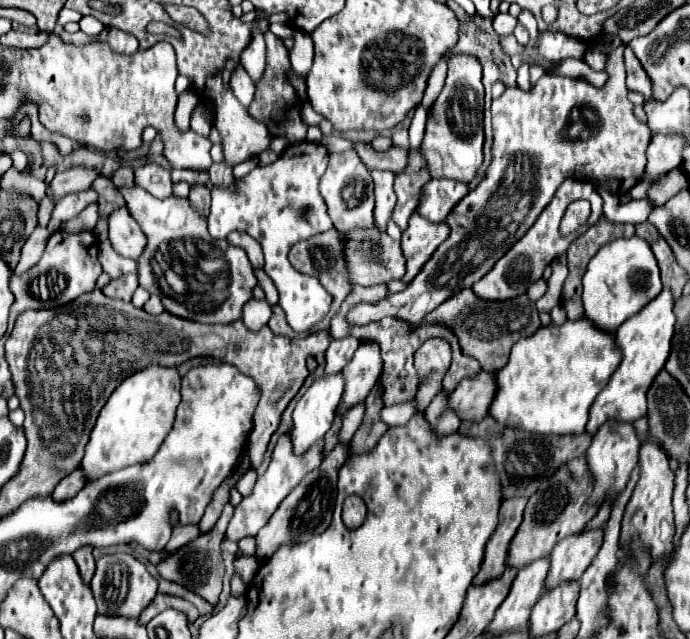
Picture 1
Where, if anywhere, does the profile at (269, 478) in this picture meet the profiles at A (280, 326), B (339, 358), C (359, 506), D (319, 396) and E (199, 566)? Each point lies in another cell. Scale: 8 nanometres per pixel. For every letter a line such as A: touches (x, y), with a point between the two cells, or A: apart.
A: apart
B: apart
C: apart
D: touches (292, 446)
E: touches (228, 522)

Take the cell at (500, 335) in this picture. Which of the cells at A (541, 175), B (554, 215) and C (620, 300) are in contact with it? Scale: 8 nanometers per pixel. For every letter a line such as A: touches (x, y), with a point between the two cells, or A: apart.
A: touches (443, 302)
B: touches (494, 300)
C: apart

